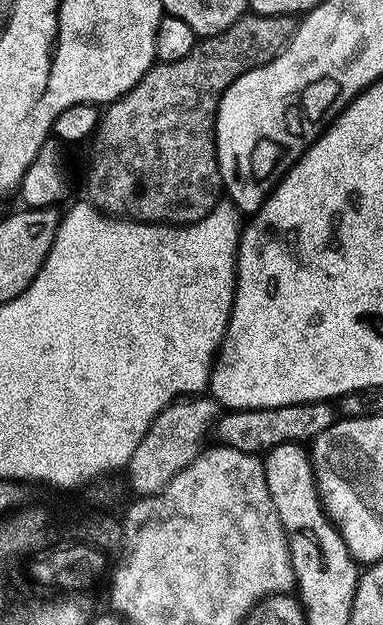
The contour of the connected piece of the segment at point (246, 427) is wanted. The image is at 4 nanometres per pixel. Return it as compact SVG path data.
M328 401L300 402L287 404L279 408L259 408L258 410L230 410L222 413L217 420L215 434L218 434L224 445L242 450L248 454L260 455L266 450L275 448L275 444L284 442L312 443L321 432L331 428L339 418L338 411L333 410Z

